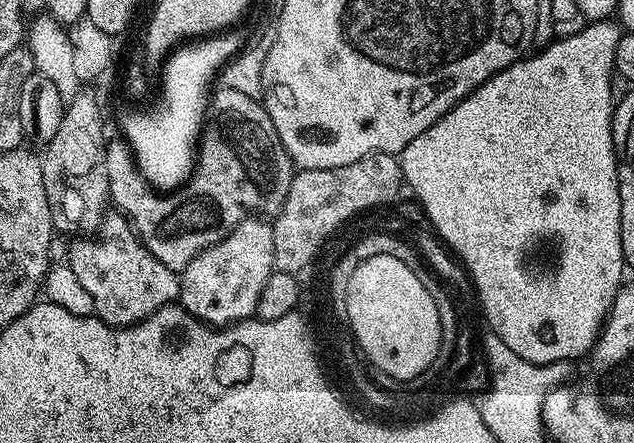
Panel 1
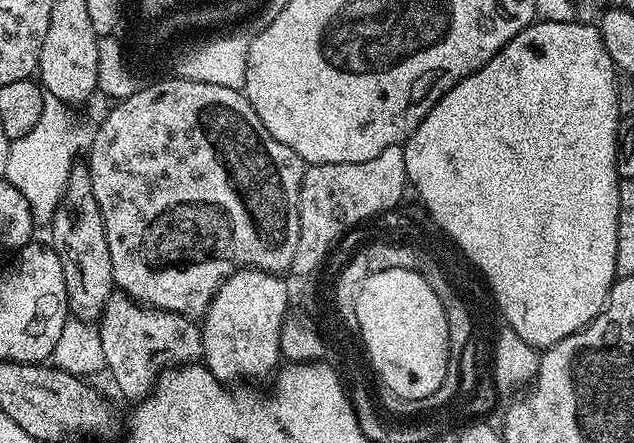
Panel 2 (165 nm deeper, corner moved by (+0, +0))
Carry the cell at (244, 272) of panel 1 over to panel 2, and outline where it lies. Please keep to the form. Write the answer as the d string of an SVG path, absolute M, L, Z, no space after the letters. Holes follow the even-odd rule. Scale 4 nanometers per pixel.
M241 268L226 278L202 317L200 337L204 347L204 367L225 382L256 382L252 380L259 376L271 377L282 360L280 331L284 317L290 311L288 298L290 299L289 281L284 281L275 272Z

